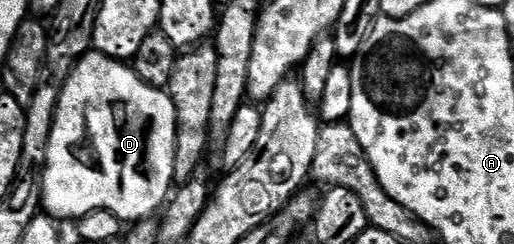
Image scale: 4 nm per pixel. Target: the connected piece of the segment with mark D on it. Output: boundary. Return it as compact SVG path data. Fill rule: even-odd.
M96 51L86 53L61 86L55 123L51 127L51 143L40 174L44 212L54 219L80 219L91 211L111 211L122 223L152 218L153 212L166 204L175 185L176 138L175 103L171 103L165 89L143 83L132 64Z

